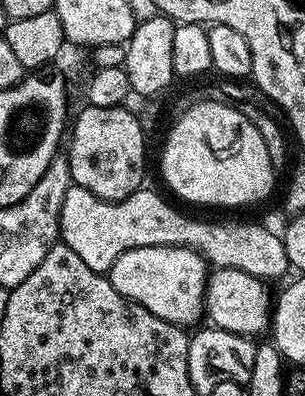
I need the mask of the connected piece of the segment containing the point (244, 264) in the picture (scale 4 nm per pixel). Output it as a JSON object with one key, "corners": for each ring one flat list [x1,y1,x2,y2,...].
{"corners":[[71,185,66,199,62,199,59,240,70,247,90,271,105,275,114,267,118,255,126,255,126,251,134,251,134,247,159,245,193,249,209,266,246,271,246,275,254,275,265,283,272,283,275,277,289,272,284,239,277,230,275,233,252,221,199,221,196,217,187,217,162,194,148,188,141,187,121,201,107,201,90,195,86,187]]}

